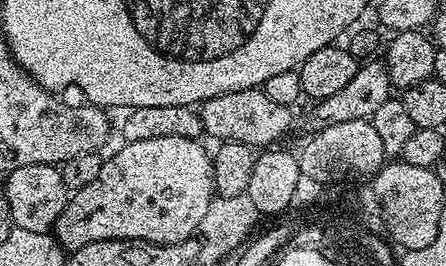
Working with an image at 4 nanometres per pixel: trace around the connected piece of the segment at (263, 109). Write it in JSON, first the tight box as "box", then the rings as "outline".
{"box":[198,89,295,148],"outline":[[[266,89],[238,90],[213,96],[198,107],[203,129],[219,142],[240,142],[252,148],[269,148],[295,122],[295,110],[285,104],[273,104]]]}

